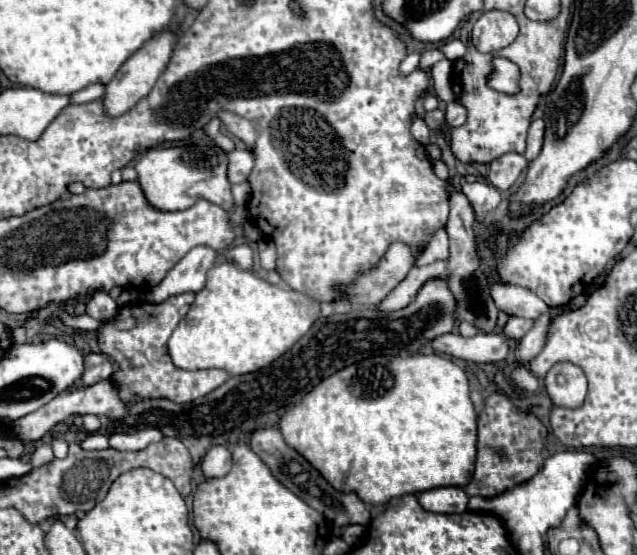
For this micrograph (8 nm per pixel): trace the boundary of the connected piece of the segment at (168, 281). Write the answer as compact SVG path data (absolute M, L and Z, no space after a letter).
M206 246L192 248L166 274L166 278L146 294L146 300L150 304L158 304L158 302L166 302L166 298L170 298L170 296L178 296L184 292L198 294L204 288L206 272L214 264L216 256L218 254L212 248L206 248Z

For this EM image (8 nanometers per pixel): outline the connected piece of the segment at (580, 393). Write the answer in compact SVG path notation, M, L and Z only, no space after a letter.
M560 362L550 368L550 372L544 378L546 390L550 400L556 406L564 408L578 408L586 400L588 394L588 380L582 372L582 368L570 364L570 362Z

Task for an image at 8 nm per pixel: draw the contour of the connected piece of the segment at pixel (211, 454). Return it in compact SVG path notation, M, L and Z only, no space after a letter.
M212 446L202 458L202 472L206 478L220 478L230 472L232 458L226 446Z

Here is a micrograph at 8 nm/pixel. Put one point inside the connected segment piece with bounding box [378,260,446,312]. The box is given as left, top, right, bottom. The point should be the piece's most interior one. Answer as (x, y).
(403, 294)

